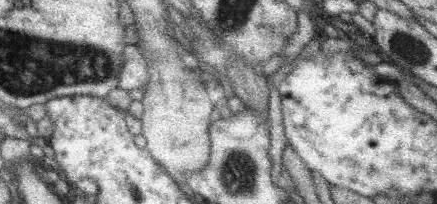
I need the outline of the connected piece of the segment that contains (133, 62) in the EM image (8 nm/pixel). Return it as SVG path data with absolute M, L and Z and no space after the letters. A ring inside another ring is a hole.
M127 45L125 48L125 65L121 68L118 79L118 88L136 90L140 86L146 86L148 82L149 64L145 56L140 53L137 45Z

